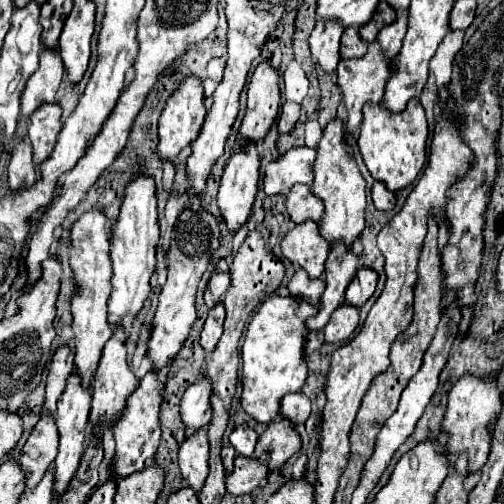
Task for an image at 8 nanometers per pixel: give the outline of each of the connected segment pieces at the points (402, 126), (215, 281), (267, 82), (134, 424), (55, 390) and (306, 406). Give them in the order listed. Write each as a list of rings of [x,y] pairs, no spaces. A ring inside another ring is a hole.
[[[410,99],[404,111],[392,113],[382,103],[366,105],[364,119],[360,125],[358,147],[362,159],[372,173],[374,179],[384,183],[374,183],[372,199],[380,211],[390,211],[396,205],[396,195],[392,191],[400,191],[408,187],[422,171],[426,163],[426,139],[428,139],[428,123],[424,115],[424,107],[418,99]]]
[[[220,261],[216,271],[212,273],[206,289],[206,305],[212,309],[222,301],[222,295],[230,289],[230,267],[226,261]]]
[[[264,59],[254,69],[254,75],[248,85],[248,107],[246,107],[246,115],[242,119],[242,127],[240,127],[240,133],[242,133],[240,143],[262,139],[276,119],[278,107],[280,107],[280,71],[276,67],[272,67],[270,59]]]
[[[150,369],[142,379],[138,389],[130,395],[128,407],[122,413],[122,417],[114,425],[114,441],[116,441],[116,455],[112,461],[112,471],[116,475],[130,475],[140,469],[144,469],[146,461],[154,457],[154,451],[158,449],[160,441],[160,427],[158,427],[158,415],[162,405],[162,391],[166,387],[166,381],[160,379],[158,371]]]
[[[60,347],[50,363],[50,373],[48,373],[48,381],[46,381],[46,401],[44,401],[44,409],[48,415],[54,415],[56,411],[56,401],[60,399],[62,391],[66,389],[68,377],[74,371],[74,353],[68,347]]]
[[[290,393],[282,399],[282,405],[280,405],[280,411],[284,417],[292,419],[294,425],[298,423],[304,423],[308,417],[310,417],[310,411],[312,411],[312,403],[310,399],[304,395],[304,393]]]

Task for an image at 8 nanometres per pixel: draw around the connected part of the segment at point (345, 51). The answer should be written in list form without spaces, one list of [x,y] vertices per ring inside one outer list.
[[[348,27],[342,35],[340,41],[340,57],[342,59],[350,59],[350,57],[362,57],[368,49],[368,43],[364,39],[360,39],[358,29],[356,27]]]

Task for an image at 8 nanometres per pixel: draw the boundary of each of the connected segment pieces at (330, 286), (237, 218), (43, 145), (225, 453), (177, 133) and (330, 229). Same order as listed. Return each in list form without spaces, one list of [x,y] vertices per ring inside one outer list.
[[[332,247],[328,261],[326,261],[326,275],[324,275],[326,291],[322,293],[320,313],[306,321],[306,327],[310,331],[324,329],[330,315],[342,305],[344,291],[354,279],[354,275],[358,273],[358,261],[360,261],[360,255],[356,255],[352,249],[342,251],[342,247]]]
[[[244,143],[236,149],[224,167],[218,191],[218,207],[230,231],[238,231],[248,219],[260,179],[260,153],[256,143]]]
[[[56,103],[50,105],[42,105],[38,107],[32,115],[30,115],[30,129],[28,129],[28,137],[32,141],[32,149],[34,149],[34,163],[40,165],[42,161],[46,161],[46,157],[50,157],[54,145],[56,145],[56,137],[60,133],[60,107]]]
[[[232,445],[222,449],[222,463],[226,467],[228,475],[226,479],[226,489],[232,495],[244,495],[244,493],[252,493],[262,479],[268,477],[268,463],[266,463],[266,455],[262,455],[262,459],[252,459],[252,457],[242,457],[238,455],[236,459],[236,449]]]
[[[186,77],[180,87],[174,91],[174,95],[168,99],[162,115],[160,115],[160,141],[158,141],[158,155],[162,161],[170,161],[176,163],[176,157],[180,155],[180,151],[184,147],[188,147],[190,143],[194,143],[194,139],[198,137],[198,131],[202,129],[206,117],[206,107],[204,107],[204,91],[202,91],[202,81],[196,77]]]
[[[334,119],[326,125],[324,135],[318,143],[318,155],[314,161],[314,183],[312,193],[318,195],[324,201],[324,217],[320,223],[320,233],[326,241],[344,241],[346,245],[352,245],[352,241],[362,233],[364,229],[364,209],[366,209],[366,181],[362,173],[358,171],[356,159],[352,155],[350,145],[346,145],[344,135],[344,123],[340,119]]]

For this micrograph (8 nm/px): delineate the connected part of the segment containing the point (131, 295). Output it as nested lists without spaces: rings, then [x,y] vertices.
[[[136,177],[124,195],[120,207],[120,217],[110,239],[110,257],[112,257],[112,295],[108,299],[108,323],[112,327],[124,325],[124,319],[136,319],[142,311],[146,299],[152,293],[150,277],[156,269],[156,245],[158,245],[158,215],[156,215],[156,193],[154,179]]]

